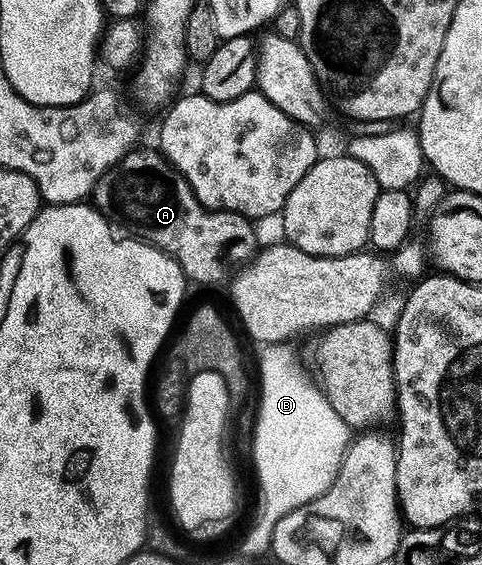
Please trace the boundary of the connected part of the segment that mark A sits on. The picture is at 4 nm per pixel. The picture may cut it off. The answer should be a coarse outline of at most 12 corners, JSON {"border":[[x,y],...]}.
{"border":[[160,149],[130,150],[93,189],[110,223],[190,283],[252,262],[254,223],[208,210]]}

